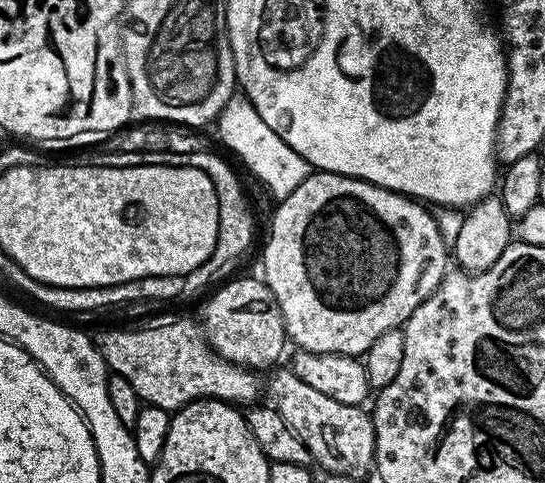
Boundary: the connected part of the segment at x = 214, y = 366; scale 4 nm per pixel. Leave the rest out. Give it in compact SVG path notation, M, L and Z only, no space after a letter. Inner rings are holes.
M181 318L178 322L165 322L162 326L145 326L142 330L101 330L95 334L95 345L101 359L112 373L131 380L131 388L140 396L142 403L176 412L196 398L220 398L230 404L253 404L257 398L258 375L250 369L237 366L223 359L210 346L204 329L196 322Z

